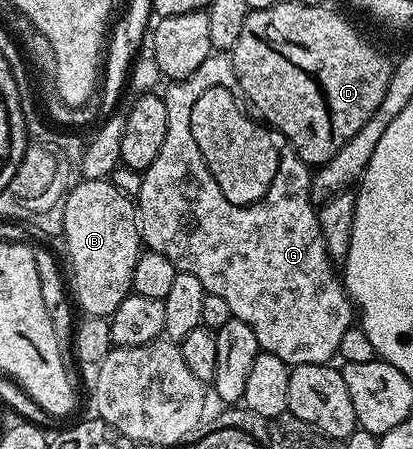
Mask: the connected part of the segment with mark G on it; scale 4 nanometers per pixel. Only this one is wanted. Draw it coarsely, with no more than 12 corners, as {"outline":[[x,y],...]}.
{"outline":[[213,53],[163,95],[143,245],[222,296],[263,353],[331,363],[354,325],[295,150],[230,204],[190,130],[240,88]]}

